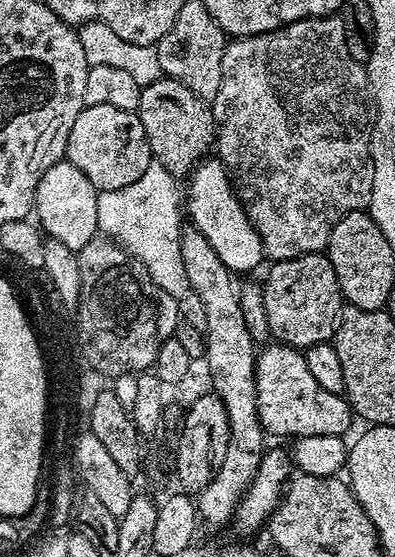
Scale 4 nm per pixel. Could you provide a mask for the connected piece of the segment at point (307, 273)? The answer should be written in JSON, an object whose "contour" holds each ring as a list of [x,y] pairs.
{"contour":[[[328,254],[300,255],[294,259],[278,259],[269,276],[263,279],[265,289],[265,323],[272,338],[289,347],[304,349],[332,340],[337,333],[343,300],[335,269]]]}

